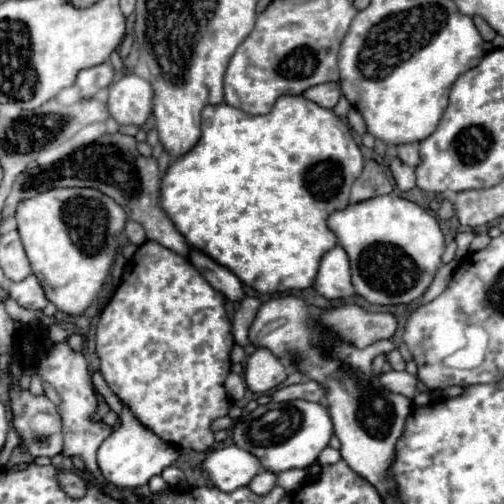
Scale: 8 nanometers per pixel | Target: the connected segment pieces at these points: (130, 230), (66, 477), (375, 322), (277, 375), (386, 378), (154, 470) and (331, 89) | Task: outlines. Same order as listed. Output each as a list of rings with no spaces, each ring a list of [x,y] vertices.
[[[128,220],[128,222],[126,222],[126,236],[128,236],[130,242],[136,244],[136,246],[140,246],[140,244],[146,242],[144,228],[142,228],[138,222],[134,222],[134,220]]]
[[[60,470],[58,472],[58,478],[60,478],[60,486],[62,486],[62,490],[68,494],[68,496],[72,496],[72,498],[82,498],[84,494],[86,494],[86,482],[84,482],[84,478],[78,474],[78,472],[74,472],[74,470]]]
[[[356,304],[326,310],[320,316],[322,324],[336,332],[342,340],[364,348],[376,340],[390,338],[396,332],[396,318],[390,312],[366,312]]]
[[[258,348],[246,362],[244,380],[252,392],[264,394],[276,388],[286,380],[286,368],[280,358],[276,358],[270,350]]]
[[[390,370],[386,374],[380,376],[380,382],[390,390],[390,392],[396,392],[396,394],[402,394],[406,398],[414,398],[418,394],[418,378],[408,374],[408,372],[396,372],[396,370]]]
[[[98,370],[92,372],[92,384],[94,384],[94,390],[108,402],[108,406],[120,416],[120,428],[114,430],[98,448],[98,468],[102,472],[102,476],[114,484],[116,488],[122,488],[122,490],[134,490],[138,486],[144,486],[148,484],[148,480],[156,474],[160,474],[166,466],[174,464],[178,460],[178,450],[170,444],[170,442],[164,442],[162,438],[158,438],[152,430],[144,428],[132,414],[130,410],[114,396],[114,392],[108,388],[108,384],[104,382],[104,378],[100,376]]]
[[[330,82],[330,84],[318,84],[314,88],[308,88],[302,96],[308,98],[308,100],[312,100],[312,102],[316,102],[322,108],[334,108],[334,104],[342,96],[342,92],[340,92],[338,84]]]

